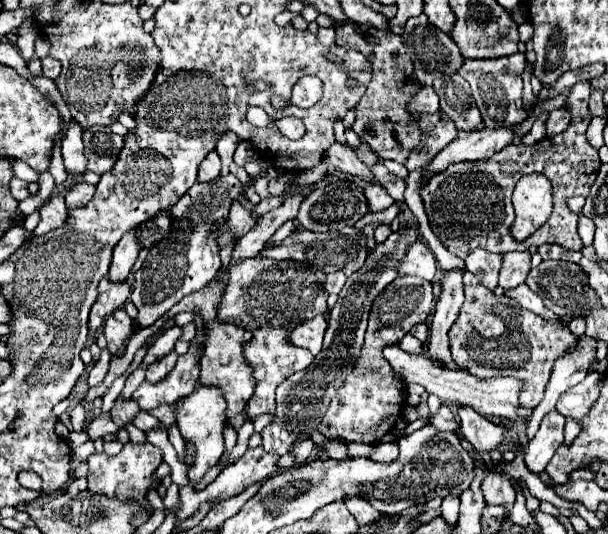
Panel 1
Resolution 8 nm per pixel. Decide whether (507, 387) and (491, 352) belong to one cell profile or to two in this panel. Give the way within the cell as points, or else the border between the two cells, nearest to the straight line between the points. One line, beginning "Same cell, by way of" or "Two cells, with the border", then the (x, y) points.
Two cells, with the border (457, 368), (468, 370), (475, 378), (481, 380), (499, 376), (519, 379), (524, 384), (523, 391), (519, 394), (519, 406)

